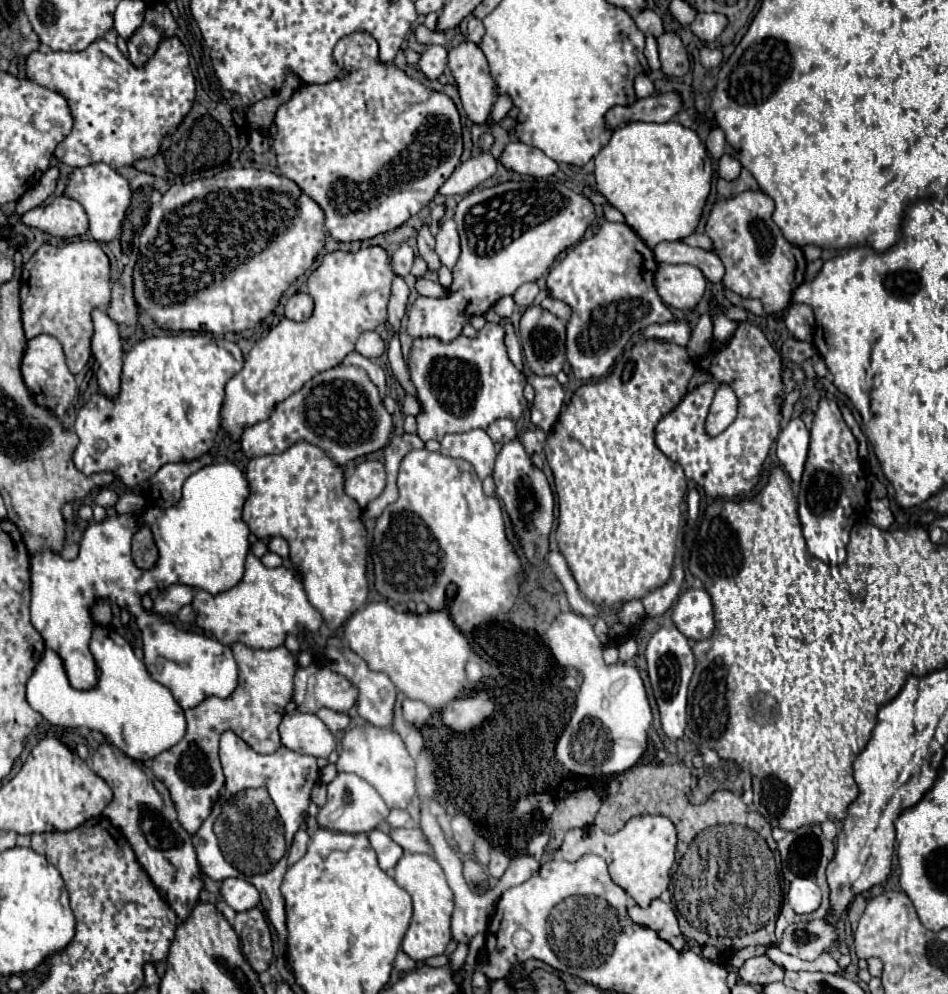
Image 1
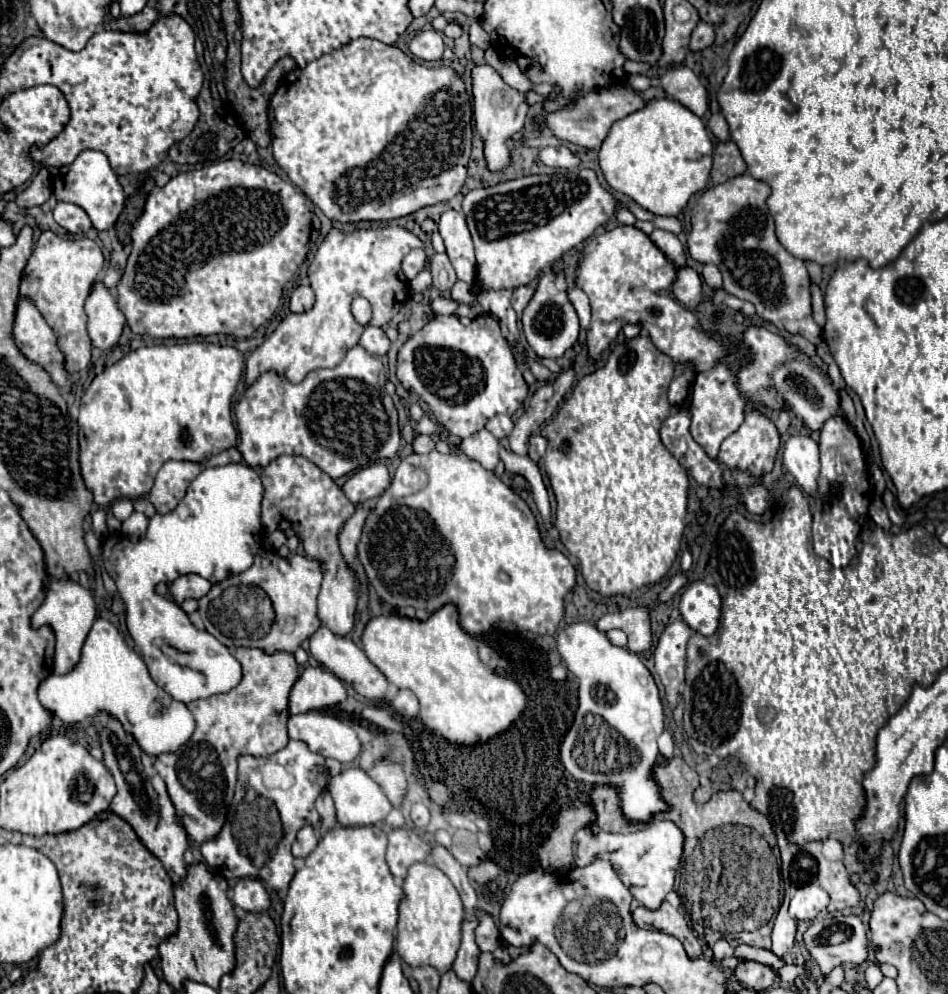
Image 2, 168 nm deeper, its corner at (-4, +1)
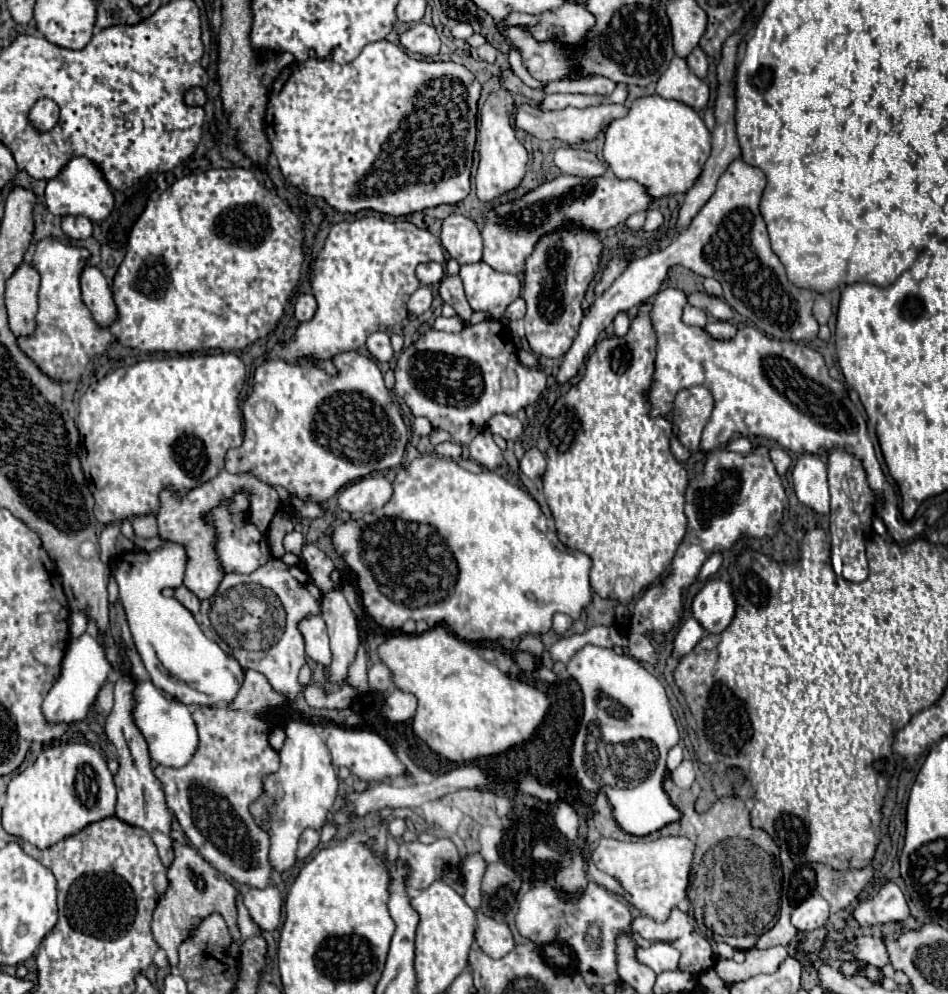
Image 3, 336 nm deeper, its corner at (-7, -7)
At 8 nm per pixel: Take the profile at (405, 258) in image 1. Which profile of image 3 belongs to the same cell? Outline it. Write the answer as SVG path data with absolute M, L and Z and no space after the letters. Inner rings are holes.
M438 262L418 264L418 268L416 268L416 278L418 278L424 286L440 284L442 278L444 278L444 266L438 264Z

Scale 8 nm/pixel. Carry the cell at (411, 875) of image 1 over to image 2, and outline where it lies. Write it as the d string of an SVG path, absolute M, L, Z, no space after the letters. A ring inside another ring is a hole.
M413 864L403 880L405 902L399 908L397 944L395 952L405 960L407 966L431 964L439 972L451 968L461 942L461 922L465 918L463 902L451 884L451 880L433 864Z

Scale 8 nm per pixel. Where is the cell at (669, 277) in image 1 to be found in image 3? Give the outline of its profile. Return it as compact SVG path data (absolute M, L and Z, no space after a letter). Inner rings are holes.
M690 304L684 306L684 314L682 314L682 322L688 324L688 326L700 326L704 328L708 318L706 318L706 312L702 308L694 308Z

